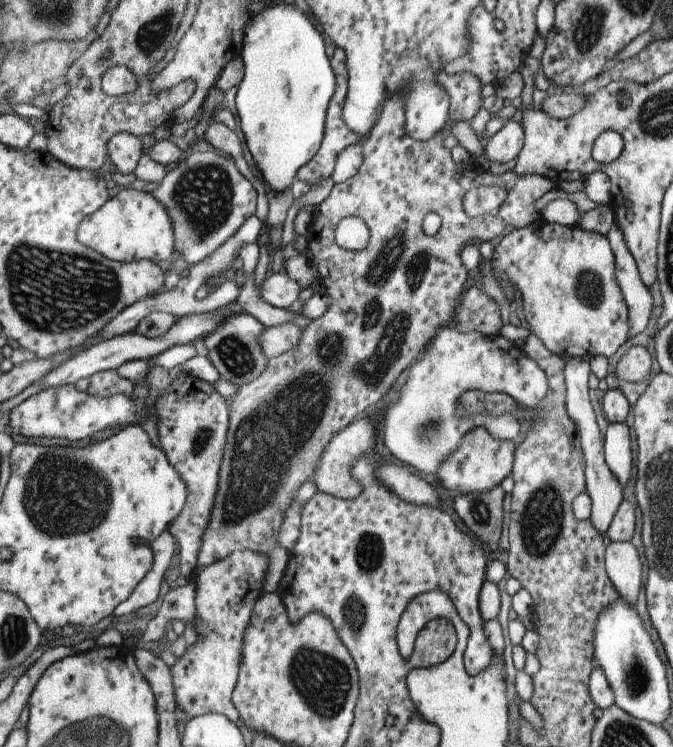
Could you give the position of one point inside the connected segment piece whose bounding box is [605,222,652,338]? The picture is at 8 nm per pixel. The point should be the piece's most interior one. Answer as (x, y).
(636, 295)

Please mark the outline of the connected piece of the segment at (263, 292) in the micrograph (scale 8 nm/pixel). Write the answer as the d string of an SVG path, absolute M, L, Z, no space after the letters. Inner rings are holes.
M273 273L260 284L260 297L283 311L298 298L300 286L285 273Z

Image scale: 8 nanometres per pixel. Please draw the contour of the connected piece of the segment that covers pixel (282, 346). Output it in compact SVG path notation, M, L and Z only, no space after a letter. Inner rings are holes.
M293 323L267 327L259 335L258 344L267 358L276 357L292 349L298 342L302 330Z

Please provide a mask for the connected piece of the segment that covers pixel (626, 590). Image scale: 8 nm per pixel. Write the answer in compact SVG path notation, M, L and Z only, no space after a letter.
M630 541L612 542L604 550L604 569L607 578L611 581L613 588L618 592L618 598L624 599L626 603L635 604L641 588L641 564L639 554Z

